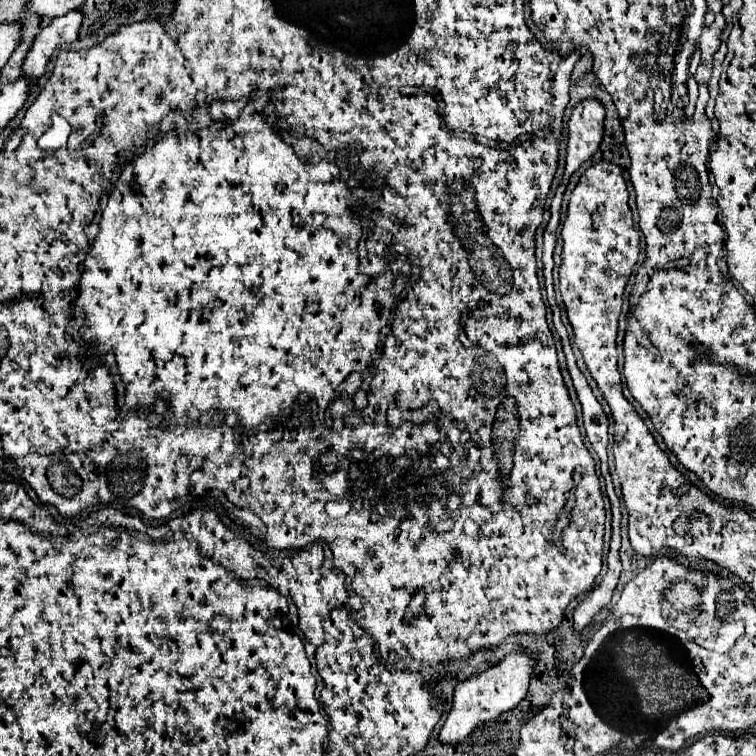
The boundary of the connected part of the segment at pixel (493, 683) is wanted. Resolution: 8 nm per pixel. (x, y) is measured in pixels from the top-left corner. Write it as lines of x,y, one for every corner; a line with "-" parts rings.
512,652
492,668
486,668
484,672
474,674
468,680
460,682
454,690
452,710
448,712
448,718
440,730
440,740
446,744
458,744
482,722
490,718
498,718
500,714
516,708
528,692
528,682
534,668
536,668
536,660
528,652

